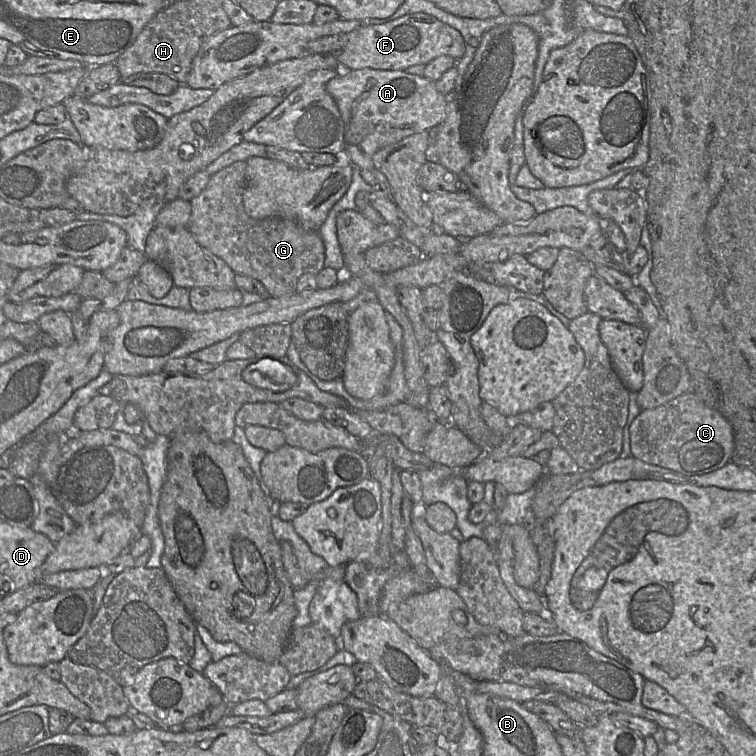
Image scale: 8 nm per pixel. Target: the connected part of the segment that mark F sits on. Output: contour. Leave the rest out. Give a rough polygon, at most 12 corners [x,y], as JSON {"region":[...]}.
{"region":[[426,13],[364,25],[336,54],[346,70],[406,70],[466,51]]}

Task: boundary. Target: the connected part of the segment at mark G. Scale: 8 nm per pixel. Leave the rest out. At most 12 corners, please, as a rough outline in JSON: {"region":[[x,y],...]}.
{"region":[[246,161],[210,176],[187,228],[271,297],[325,267],[318,231],[253,219]]}

